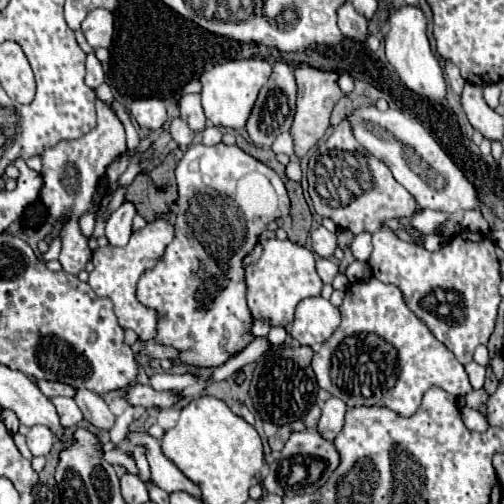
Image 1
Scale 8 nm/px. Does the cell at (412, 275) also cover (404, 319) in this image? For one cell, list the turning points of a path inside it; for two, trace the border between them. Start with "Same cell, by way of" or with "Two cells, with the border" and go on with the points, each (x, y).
Two cells, with the border (373, 277), (399, 288), (406, 306), (430, 329), (436, 340), (442, 342), (465, 365)

